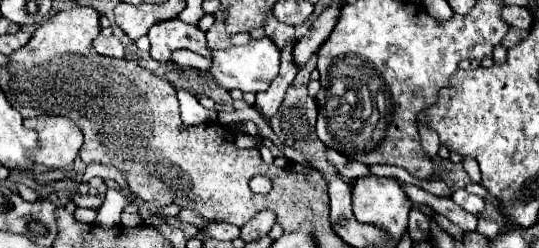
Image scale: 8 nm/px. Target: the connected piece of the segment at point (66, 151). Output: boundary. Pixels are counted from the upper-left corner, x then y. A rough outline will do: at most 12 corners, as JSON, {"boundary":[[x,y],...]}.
{"boundary":[[66,117],[24,119],[36,129],[36,165],[72,167],[82,131]]}

